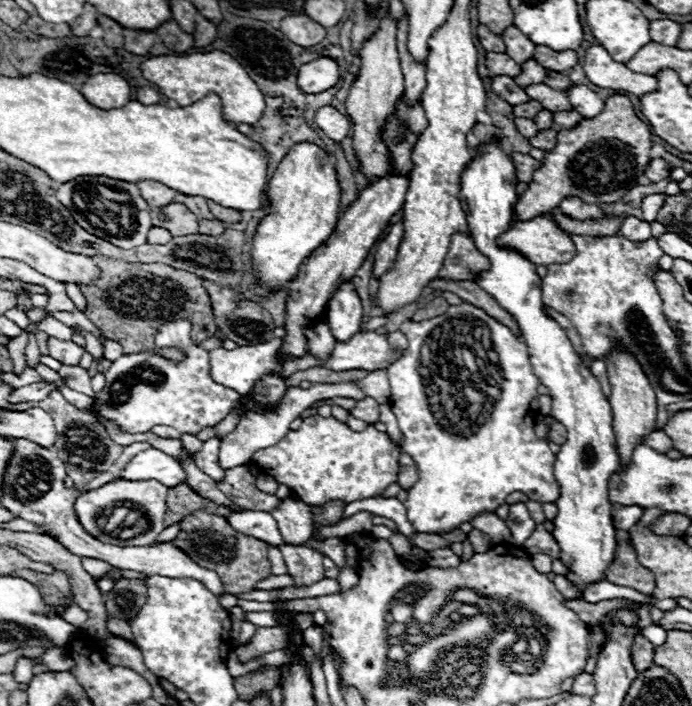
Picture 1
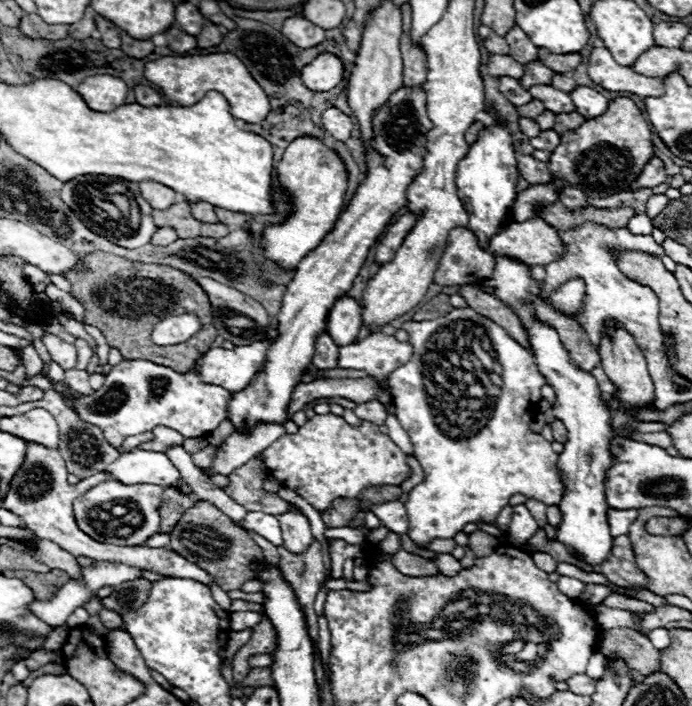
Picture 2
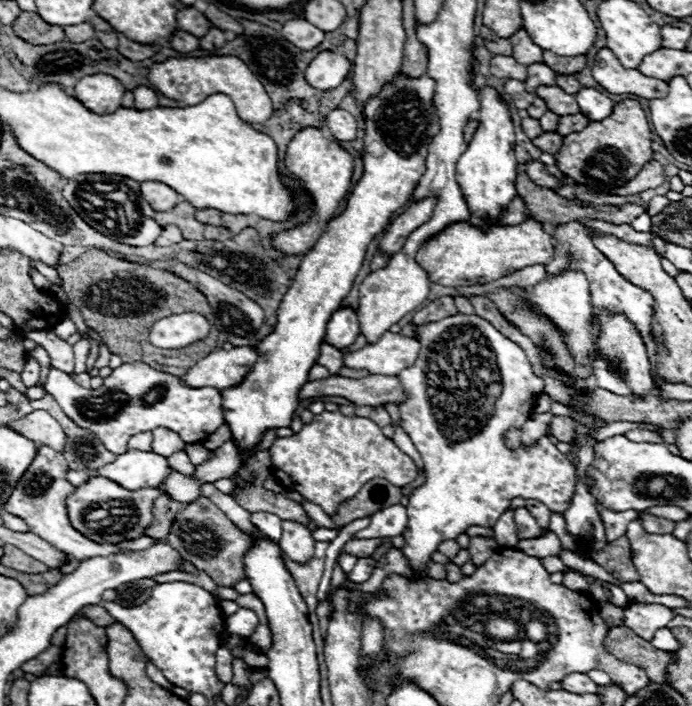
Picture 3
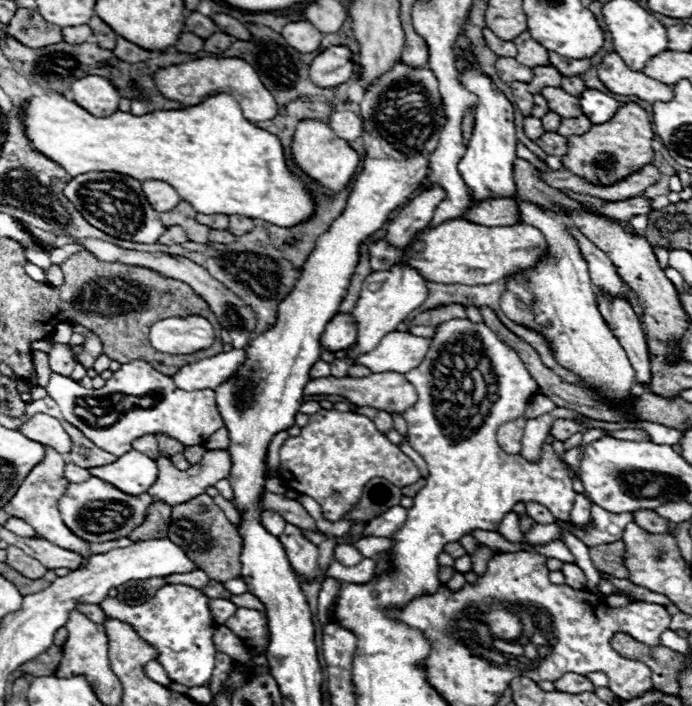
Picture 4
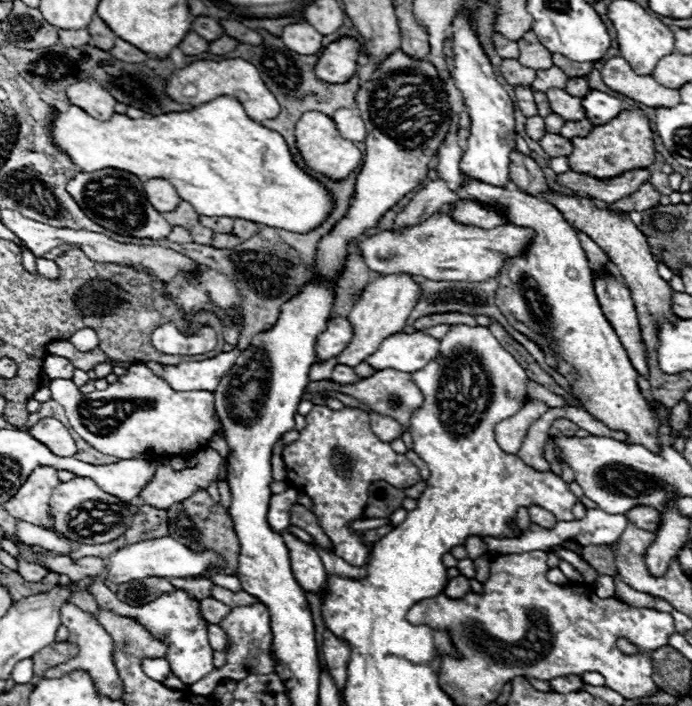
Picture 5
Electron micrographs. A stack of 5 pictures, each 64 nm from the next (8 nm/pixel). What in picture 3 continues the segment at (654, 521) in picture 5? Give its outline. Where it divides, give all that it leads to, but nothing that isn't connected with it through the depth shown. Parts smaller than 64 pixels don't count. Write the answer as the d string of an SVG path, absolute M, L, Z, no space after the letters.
M644 516L642 524L644 524L644 530L650 534L672 534L676 528L676 522L658 518L658 516Z

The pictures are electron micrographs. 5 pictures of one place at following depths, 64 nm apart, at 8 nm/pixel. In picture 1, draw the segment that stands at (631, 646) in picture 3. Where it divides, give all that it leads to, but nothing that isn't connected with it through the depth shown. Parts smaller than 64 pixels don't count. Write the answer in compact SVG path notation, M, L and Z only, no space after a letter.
M636 636L636 642L632 646L632 660L636 664L636 668L642 672L646 668L652 666L652 656L654 656L654 646L644 638L644 636Z

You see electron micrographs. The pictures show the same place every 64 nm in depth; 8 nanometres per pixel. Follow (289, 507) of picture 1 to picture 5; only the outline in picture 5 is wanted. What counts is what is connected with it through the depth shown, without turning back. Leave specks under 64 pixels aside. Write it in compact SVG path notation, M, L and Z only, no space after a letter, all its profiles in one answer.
M288 530L282 532L282 538L284 538L284 544L288 548L292 572L294 572L294 578L298 580L298 584L304 590L320 592L320 586L326 580L326 570L322 566L322 560L320 560L320 554L316 552L316 548L298 540Z

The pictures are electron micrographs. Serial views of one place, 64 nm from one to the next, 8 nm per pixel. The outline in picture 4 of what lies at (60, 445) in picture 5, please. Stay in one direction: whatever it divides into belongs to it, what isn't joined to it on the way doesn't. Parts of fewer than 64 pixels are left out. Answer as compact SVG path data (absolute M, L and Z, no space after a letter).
M36 414L36 416L28 418L26 422L22 422L20 432L26 432L26 436L30 436L30 440L38 440L40 444L52 446L60 454L68 454L72 448L72 440L64 432L62 424L48 414Z

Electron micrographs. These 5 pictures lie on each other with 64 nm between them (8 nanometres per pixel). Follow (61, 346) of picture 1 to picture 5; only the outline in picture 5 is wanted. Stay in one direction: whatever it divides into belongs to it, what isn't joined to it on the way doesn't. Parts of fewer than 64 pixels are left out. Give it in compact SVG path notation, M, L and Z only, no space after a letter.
M50 354L50 356L46 358L44 370L46 370L46 374L48 374L50 380L54 380L54 378L66 378L66 380L68 380L68 378L72 378L72 374L74 374L72 362L66 360L66 358L62 358L62 356L54 356L54 354Z

